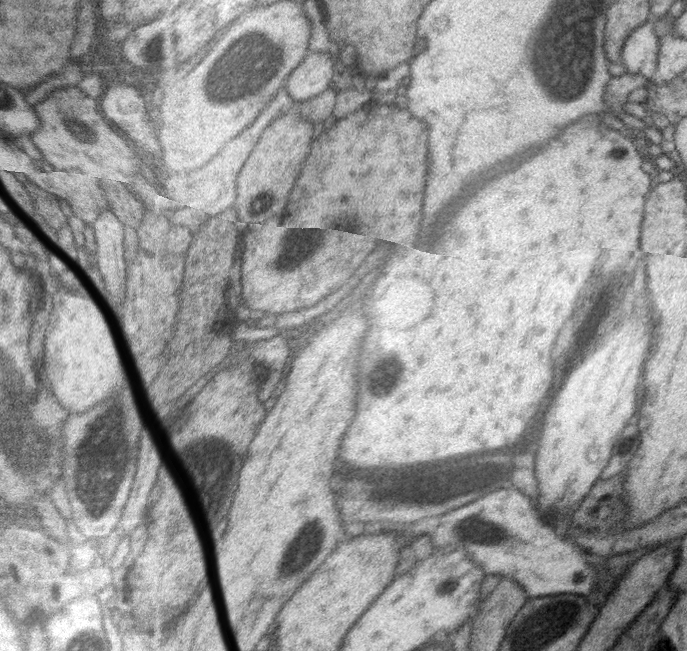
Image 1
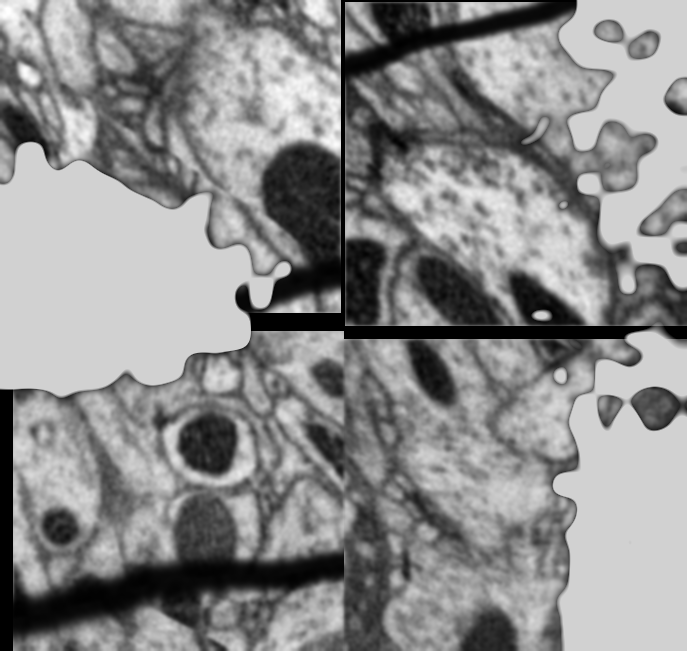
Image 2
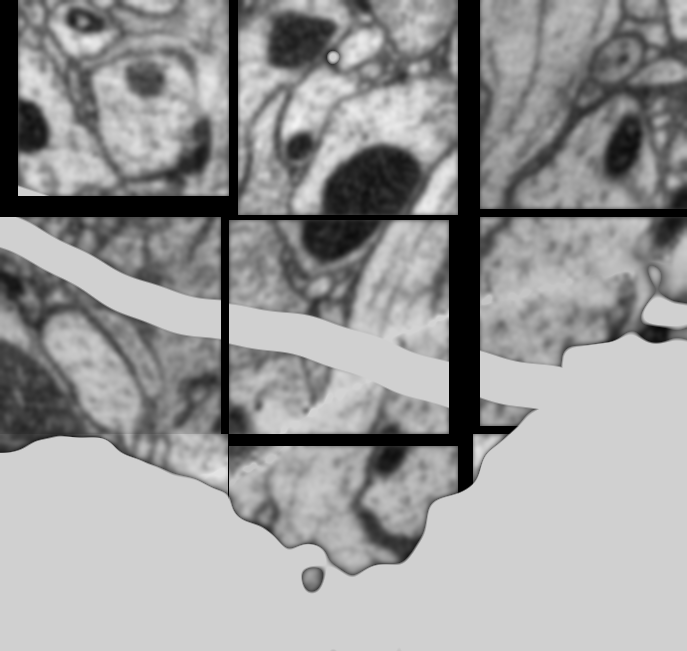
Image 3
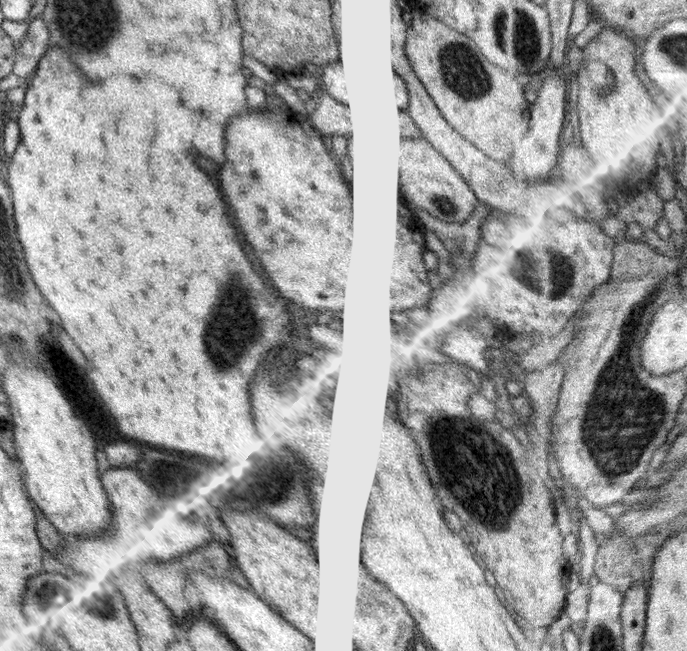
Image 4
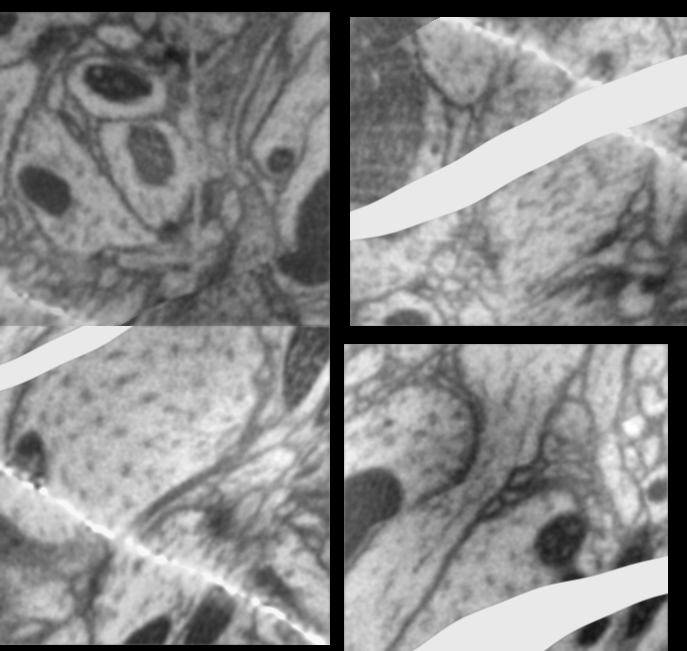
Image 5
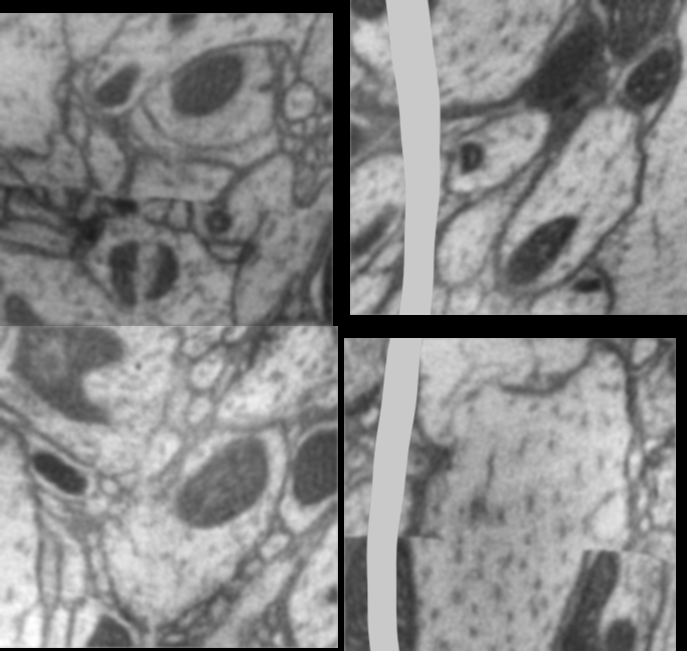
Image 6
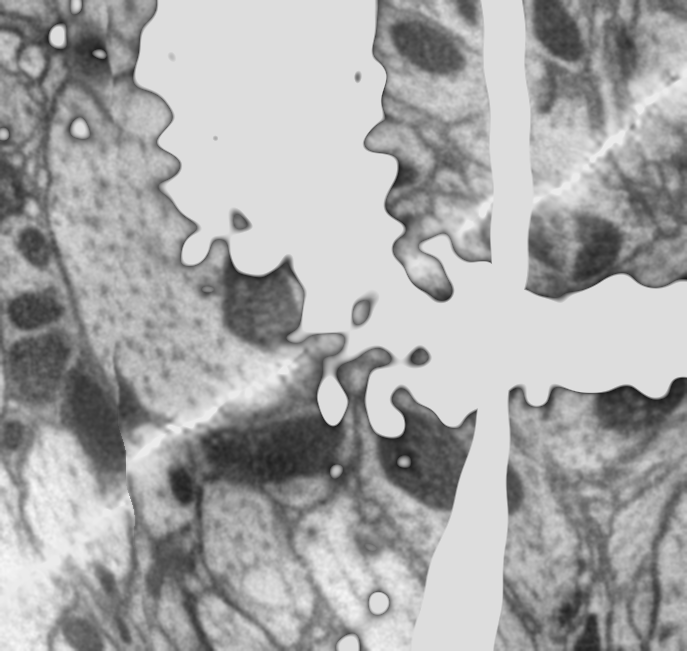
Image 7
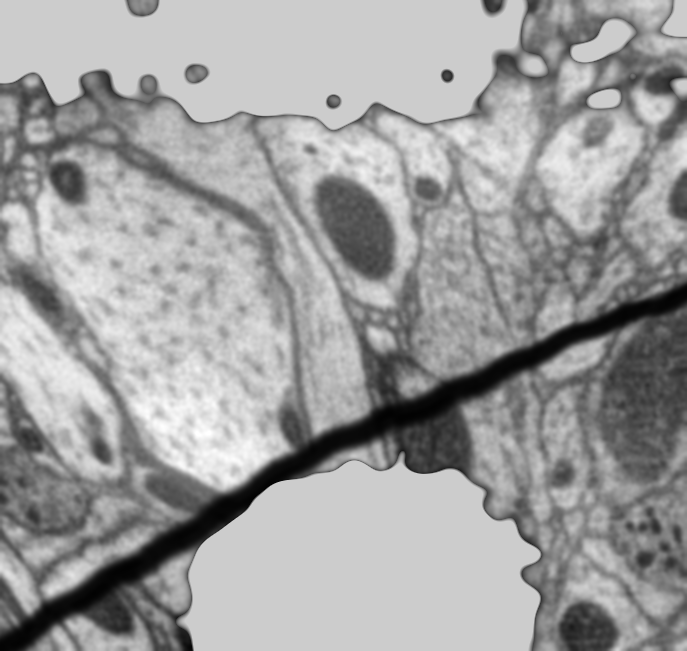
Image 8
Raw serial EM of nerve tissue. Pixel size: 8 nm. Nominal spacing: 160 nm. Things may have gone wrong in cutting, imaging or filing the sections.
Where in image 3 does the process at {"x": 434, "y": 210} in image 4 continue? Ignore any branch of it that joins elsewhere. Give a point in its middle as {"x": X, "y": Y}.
{"x": 308, "y": 108}

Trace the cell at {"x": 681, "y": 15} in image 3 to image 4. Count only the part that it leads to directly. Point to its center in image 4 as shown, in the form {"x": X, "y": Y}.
{"x": 14, "y": 2}

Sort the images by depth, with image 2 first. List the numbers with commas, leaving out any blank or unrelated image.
2, 5, 3, 8, 1, 4, 7, 6

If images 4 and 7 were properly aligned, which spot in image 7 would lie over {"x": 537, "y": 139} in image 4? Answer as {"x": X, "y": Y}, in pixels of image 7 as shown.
{"x": 563, "y": 117}

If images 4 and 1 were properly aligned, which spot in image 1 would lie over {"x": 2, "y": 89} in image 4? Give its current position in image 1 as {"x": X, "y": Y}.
{"x": 651, "y": 126}

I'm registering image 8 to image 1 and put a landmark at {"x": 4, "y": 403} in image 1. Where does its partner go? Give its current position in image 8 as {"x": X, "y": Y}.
{"x": 672, "y": 347}

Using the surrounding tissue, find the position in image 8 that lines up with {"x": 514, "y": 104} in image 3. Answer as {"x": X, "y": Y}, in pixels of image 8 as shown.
{"x": 208, "y": 138}

